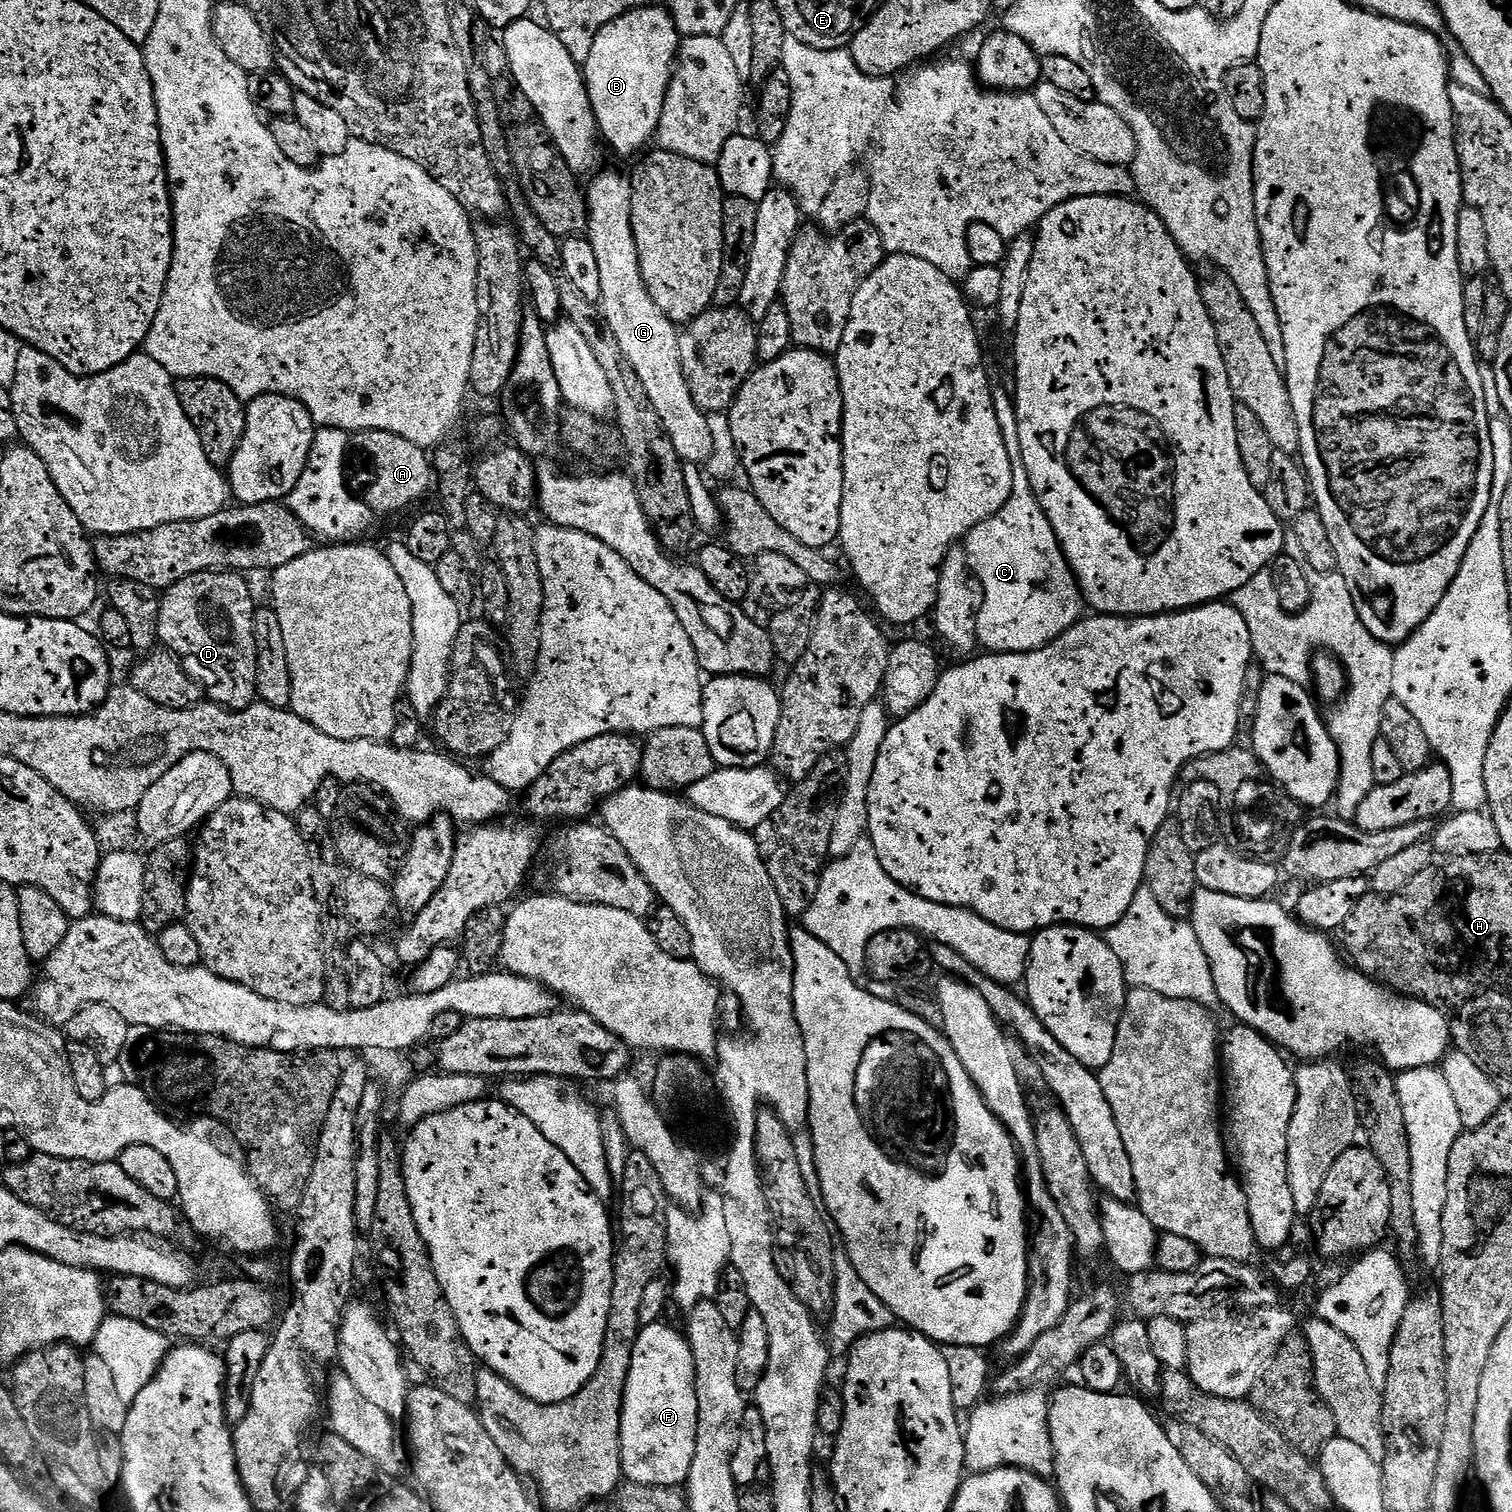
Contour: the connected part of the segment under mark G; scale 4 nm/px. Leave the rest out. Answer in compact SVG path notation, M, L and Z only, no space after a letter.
M599 172L586 184L586 238L590 246L594 246L602 282L598 301L600 313L610 330L614 330L614 338L618 338L618 346L622 348L626 362L634 366L634 374L638 374L638 382L642 382L642 390L646 390L646 398L650 400L654 414L658 414L664 433L670 438L681 461L704 466L711 454L707 415L694 402L690 386L682 374L677 325L650 298L642 278L632 229L632 180L620 172Z

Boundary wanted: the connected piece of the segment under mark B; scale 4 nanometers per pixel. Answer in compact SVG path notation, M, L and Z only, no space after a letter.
M662 7L652 8L638 8L633 9L631 12L624 13L624 16L620 17L612 24L606 25L601 32L594 38L594 46L590 46L590 58L586 58L586 62L582 66L584 74L584 84L588 88L588 97L590 98L590 106L594 110L594 118L596 119L596 126L599 135L617 152L620 156L632 156L635 152L643 153L644 147L648 144L648 139L657 135L660 119L662 118L663 103L666 102L667 88L671 84L673 71L677 66L678 57L680 54L680 45L682 37L678 29L676 29L675 22L672 20L672 13L665 10Z

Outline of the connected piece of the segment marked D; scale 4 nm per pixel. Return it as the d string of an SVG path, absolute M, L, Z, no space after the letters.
M199 572L198 574L190 574L190 578L182 578L182 582L178 582L174 586L170 586L159 597L160 613L156 621L156 635L159 643L163 645L167 651L173 656L179 658L188 675L200 685L203 695L207 697L213 704L220 704L229 710L239 710L248 708L257 699L256 694L256 647L254 646L254 622L256 621L256 610L258 607L257 601L252 601L252 592L248 589L248 584L243 575L239 572Z

